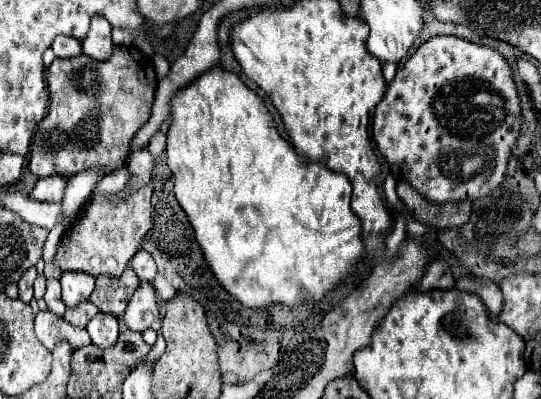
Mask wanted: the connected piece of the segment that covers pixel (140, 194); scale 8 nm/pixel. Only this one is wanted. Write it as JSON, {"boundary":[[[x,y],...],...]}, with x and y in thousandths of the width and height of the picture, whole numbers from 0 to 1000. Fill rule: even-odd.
{"boundary":[[[268,464],[216,519],[198,509],[194,494],[183,494],[183,484],[172,484],[161,524],[124,574],[120,599],[109,609],[98,664],[105,664],[113,679],[153,679],[172,694],[220,694],[250,639],[257,599],[279,574],[279,484],[283,469]]]}

